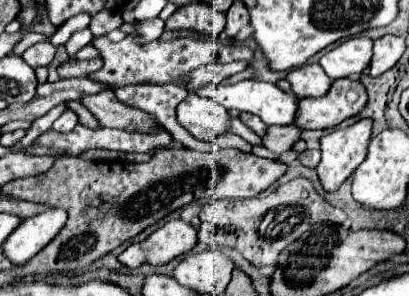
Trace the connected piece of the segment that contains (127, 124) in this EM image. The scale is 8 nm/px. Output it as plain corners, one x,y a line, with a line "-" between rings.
103,90
99,94
83,98
81,102
97,116
101,126
119,128
127,132
143,132
143,134
153,134
163,130
163,126
153,114
119,102
113,90

